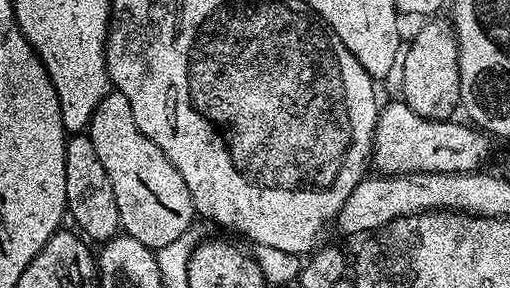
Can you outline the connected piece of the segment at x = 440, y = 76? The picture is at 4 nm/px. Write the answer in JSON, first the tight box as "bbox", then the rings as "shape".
{"bbox":[401,19,461,121],"shape":[[[427,19],[423,26],[415,33],[411,46],[406,46],[401,57],[401,69],[403,65],[403,93],[401,100],[406,105],[413,107],[417,115],[434,121],[449,121],[456,116],[461,102],[461,75],[459,74],[459,45],[455,42],[455,30],[450,20],[435,21],[439,19]]]}

